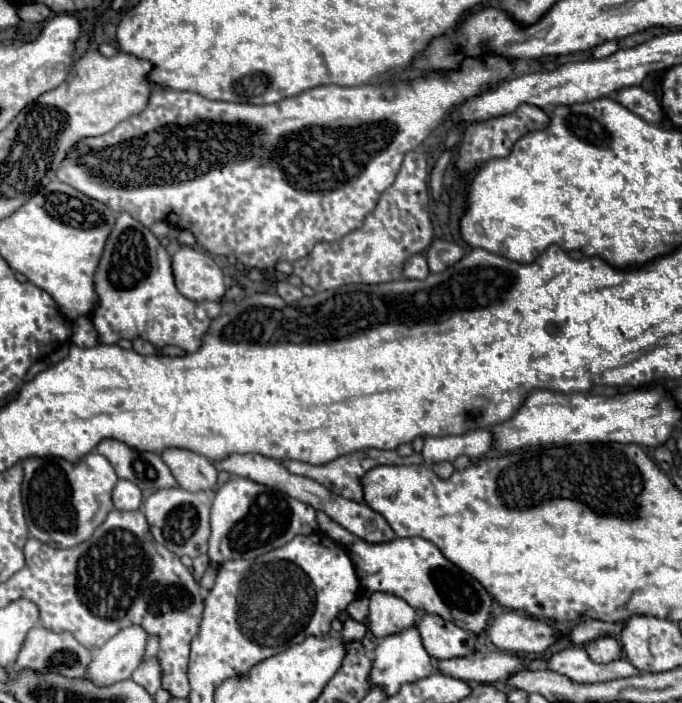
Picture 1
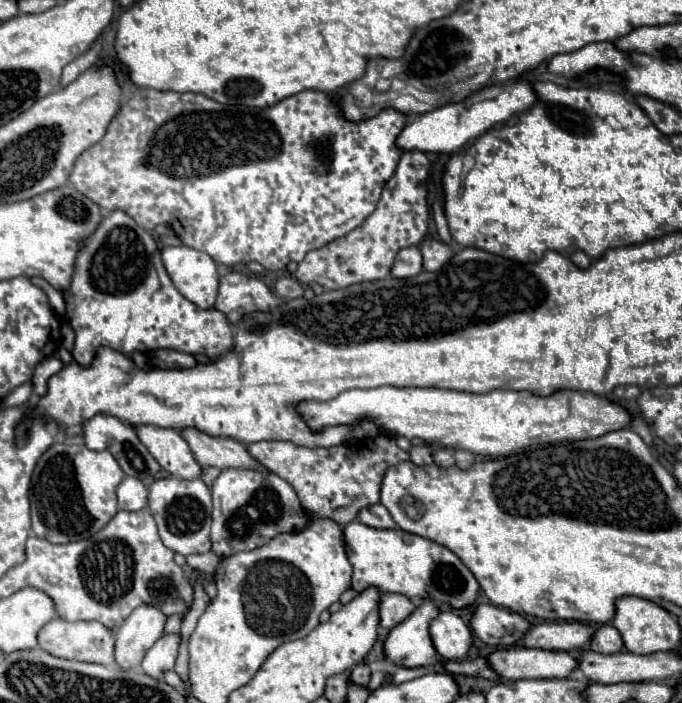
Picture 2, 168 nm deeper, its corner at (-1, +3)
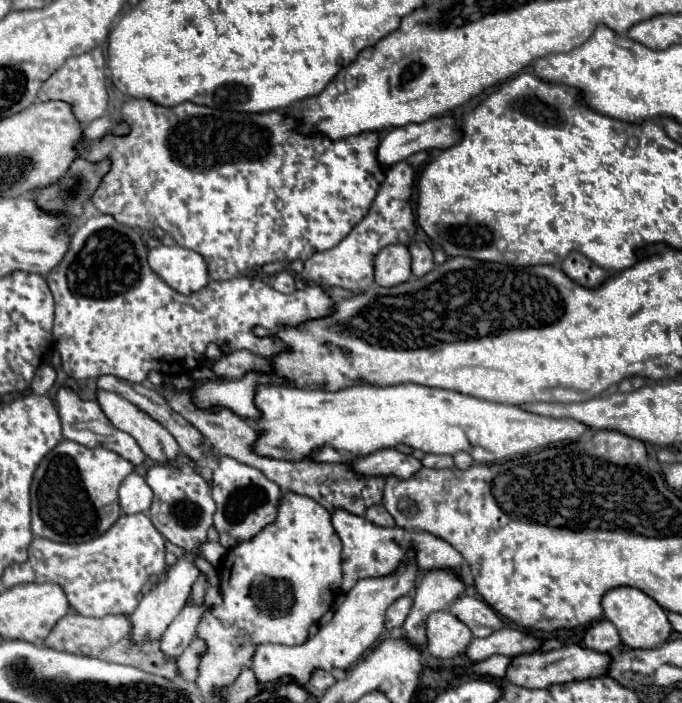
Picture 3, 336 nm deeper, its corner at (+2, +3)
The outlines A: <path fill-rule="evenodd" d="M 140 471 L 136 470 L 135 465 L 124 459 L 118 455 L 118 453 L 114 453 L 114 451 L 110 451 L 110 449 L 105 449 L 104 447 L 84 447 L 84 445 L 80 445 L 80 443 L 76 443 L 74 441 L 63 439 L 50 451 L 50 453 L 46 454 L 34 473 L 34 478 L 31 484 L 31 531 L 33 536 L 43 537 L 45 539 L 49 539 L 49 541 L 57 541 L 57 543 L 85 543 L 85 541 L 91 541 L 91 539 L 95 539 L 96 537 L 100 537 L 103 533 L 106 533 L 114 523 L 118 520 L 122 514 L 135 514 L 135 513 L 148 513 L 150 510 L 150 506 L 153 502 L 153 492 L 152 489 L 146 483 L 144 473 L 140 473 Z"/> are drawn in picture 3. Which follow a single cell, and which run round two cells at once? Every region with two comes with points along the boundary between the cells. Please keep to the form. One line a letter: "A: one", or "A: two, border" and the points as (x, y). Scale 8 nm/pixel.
A: two, border (137, 470), (131, 472), (119, 484), (117, 489), (118, 503), (123, 513)

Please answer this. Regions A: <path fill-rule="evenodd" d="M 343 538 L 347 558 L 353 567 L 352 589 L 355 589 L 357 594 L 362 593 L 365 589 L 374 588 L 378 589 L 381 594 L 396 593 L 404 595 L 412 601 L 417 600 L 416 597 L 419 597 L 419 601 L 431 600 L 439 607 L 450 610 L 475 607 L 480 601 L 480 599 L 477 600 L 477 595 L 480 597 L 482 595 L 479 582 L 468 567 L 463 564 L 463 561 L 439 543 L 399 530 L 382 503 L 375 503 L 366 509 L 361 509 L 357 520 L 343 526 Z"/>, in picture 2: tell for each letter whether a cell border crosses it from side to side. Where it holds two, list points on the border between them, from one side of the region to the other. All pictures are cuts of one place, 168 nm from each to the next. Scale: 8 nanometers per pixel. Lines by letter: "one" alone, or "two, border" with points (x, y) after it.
A: two, border (357, 520), (374, 528), (396, 528)

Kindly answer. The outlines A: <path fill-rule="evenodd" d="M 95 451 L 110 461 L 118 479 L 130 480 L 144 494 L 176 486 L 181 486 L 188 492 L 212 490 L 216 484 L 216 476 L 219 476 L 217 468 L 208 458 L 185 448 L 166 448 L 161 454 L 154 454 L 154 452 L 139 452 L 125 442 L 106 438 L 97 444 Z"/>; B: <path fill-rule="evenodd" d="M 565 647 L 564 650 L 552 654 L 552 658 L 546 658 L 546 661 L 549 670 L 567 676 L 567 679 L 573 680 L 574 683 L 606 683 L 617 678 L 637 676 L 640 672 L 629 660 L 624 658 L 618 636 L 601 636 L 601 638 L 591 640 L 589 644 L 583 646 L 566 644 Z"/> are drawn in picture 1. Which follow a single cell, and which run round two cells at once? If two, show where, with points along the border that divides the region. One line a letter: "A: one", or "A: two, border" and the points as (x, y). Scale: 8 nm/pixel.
A: two, border (159, 454), (159, 457), (169, 469), (177, 485)
B: two, border (583, 646), (587, 655), (597, 663), (604, 663), (620, 656), (623, 657)

